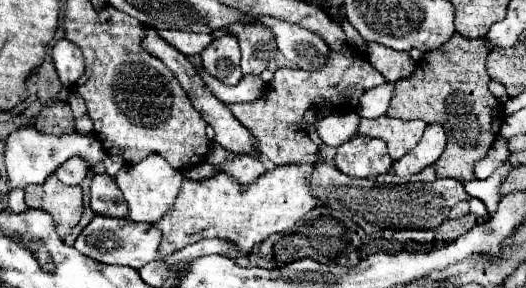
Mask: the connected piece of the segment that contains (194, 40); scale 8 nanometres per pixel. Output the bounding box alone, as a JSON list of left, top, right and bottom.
[159,30,213,56]

